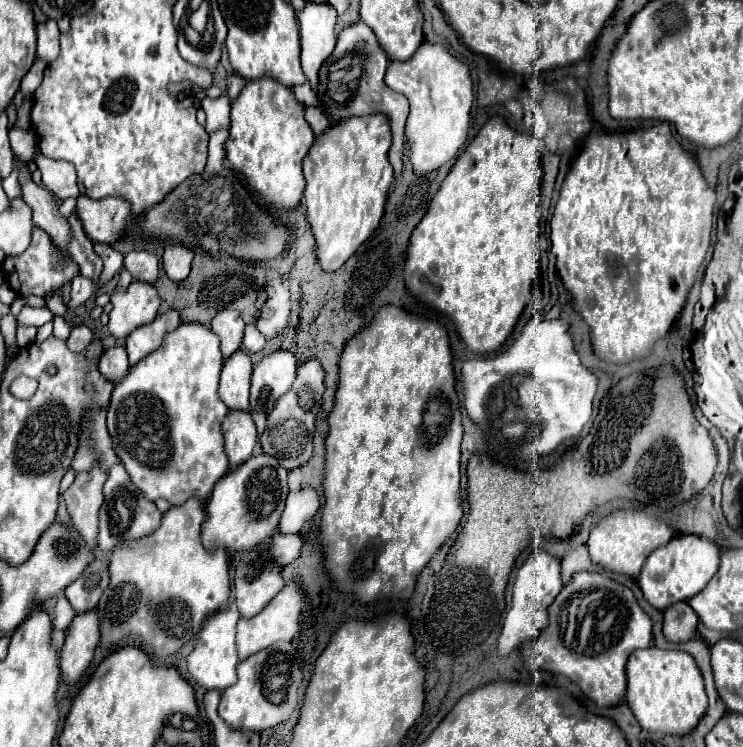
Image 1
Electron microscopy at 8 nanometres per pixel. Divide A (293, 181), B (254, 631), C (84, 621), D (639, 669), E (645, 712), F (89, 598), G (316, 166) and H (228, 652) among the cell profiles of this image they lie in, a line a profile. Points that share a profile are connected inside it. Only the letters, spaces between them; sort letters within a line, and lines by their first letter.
A
B
C
D E
F
G
H

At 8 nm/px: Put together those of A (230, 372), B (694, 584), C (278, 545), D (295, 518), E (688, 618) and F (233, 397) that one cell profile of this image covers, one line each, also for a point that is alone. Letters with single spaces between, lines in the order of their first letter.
A F
B
C
D
E

